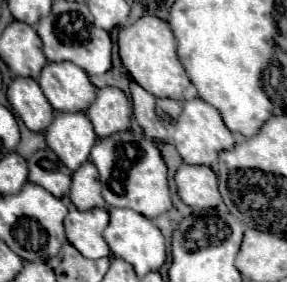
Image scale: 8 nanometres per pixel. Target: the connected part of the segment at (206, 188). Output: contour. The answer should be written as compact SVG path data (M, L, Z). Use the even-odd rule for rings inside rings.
M183 163L175 173L175 183L183 203L195 209L209 209L221 203L217 175L207 165Z

